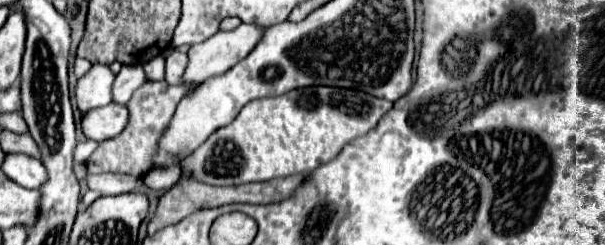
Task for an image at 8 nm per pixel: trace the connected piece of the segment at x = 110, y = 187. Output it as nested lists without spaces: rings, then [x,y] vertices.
[[[88,175],[86,177],[88,187],[96,189],[104,195],[114,195],[114,193],[128,193],[128,191],[140,191],[142,189],[142,179],[134,179],[130,175]]]

